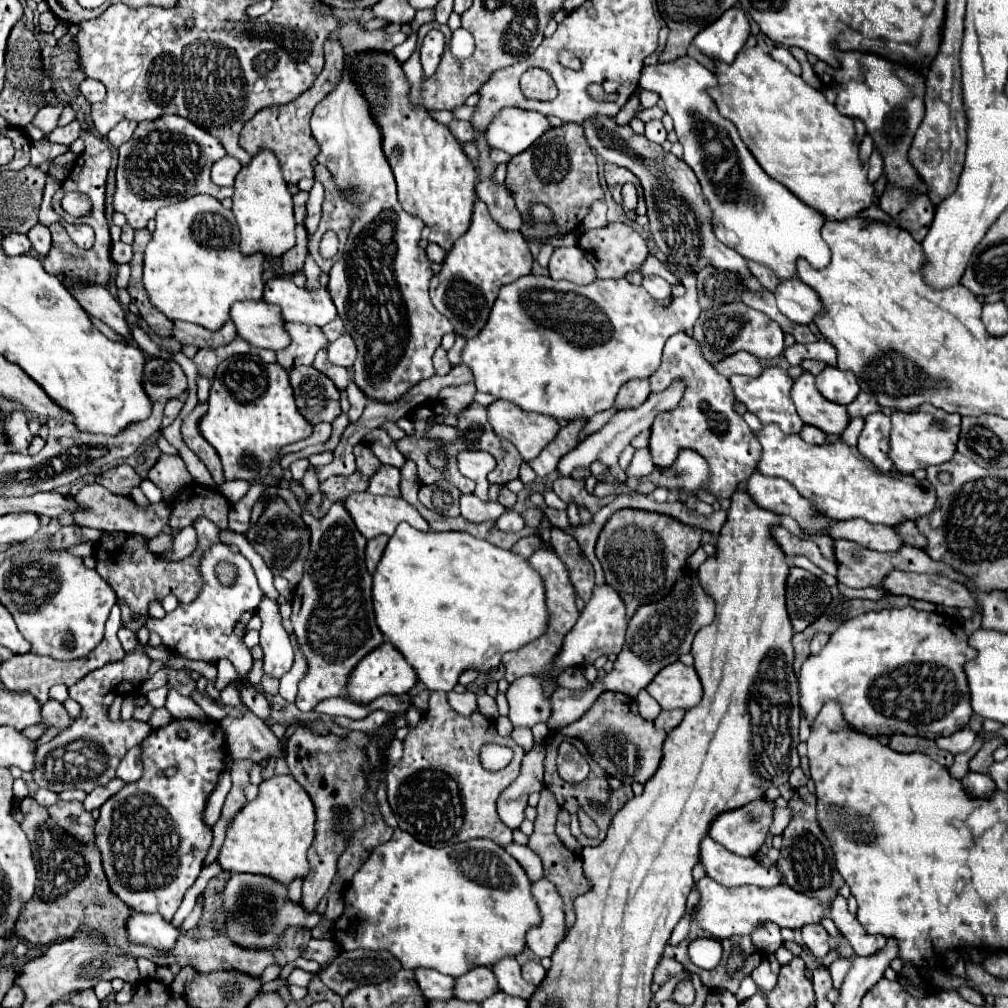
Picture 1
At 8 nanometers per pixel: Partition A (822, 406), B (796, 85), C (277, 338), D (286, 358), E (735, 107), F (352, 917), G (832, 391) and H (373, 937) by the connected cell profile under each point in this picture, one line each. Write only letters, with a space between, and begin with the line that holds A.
A
B E
C
D
F H
G

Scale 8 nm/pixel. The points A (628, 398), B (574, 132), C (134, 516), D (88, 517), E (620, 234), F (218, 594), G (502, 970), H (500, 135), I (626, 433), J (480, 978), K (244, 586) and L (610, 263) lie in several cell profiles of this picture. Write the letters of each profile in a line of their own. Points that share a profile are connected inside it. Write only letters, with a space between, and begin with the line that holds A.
A
B
C D
E L
F K
G
H
I
J

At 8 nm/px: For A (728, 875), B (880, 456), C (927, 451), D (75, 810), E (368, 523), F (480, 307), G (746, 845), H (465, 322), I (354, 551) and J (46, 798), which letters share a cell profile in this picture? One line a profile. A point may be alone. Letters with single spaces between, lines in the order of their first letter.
A
B
C
D
E
F H
G
I
J

